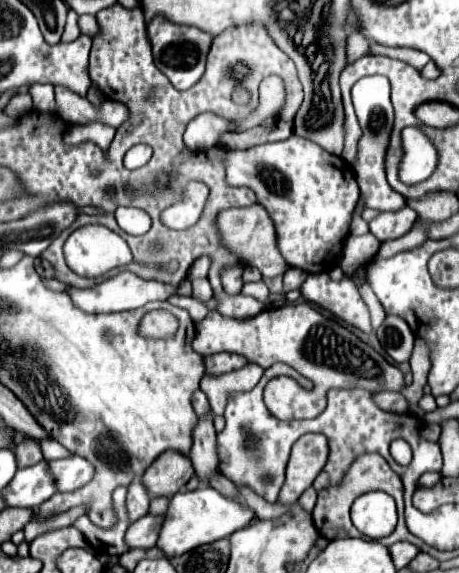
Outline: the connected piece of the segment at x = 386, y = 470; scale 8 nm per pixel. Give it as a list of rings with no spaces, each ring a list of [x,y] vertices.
[[[376,453],[360,455],[360,457],[352,463],[348,475],[344,477],[344,481],[342,481],[340,485],[322,489],[322,491],[318,493],[318,503],[316,503],[314,513],[312,513],[312,519],[314,519],[314,525],[316,525],[318,533],[320,533],[322,537],[326,537],[328,541],[342,539],[342,537],[358,537],[358,531],[356,531],[356,527],[354,527],[352,521],[350,521],[350,505],[354,503],[354,499],[356,499],[358,495],[368,493],[368,491],[384,491],[384,493],[392,495],[394,501],[396,501],[396,505],[398,505],[398,527],[394,529],[392,535],[380,539],[382,545],[388,547],[388,545],[392,545],[392,543],[396,543],[396,541],[408,541],[408,543],[416,545],[420,551],[436,553],[436,549],[432,549],[430,545],[422,543],[418,537],[414,537],[414,535],[406,529],[406,525],[404,525],[404,503],[402,503],[402,481],[400,481],[400,477],[390,469],[390,465],[388,465],[380,455],[376,455]]]

